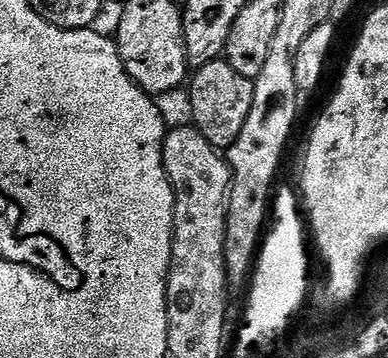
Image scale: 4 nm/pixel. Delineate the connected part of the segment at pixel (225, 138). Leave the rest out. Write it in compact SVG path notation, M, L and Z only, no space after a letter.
M216 60L198 67L190 79L190 86L195 129L200 130L205 140L216 148L234 146L237 136L241 136L241 128L245 128L245 120L249 120L249 108L253 108L254 81L241 76L241 72L236 72L225 60Z

